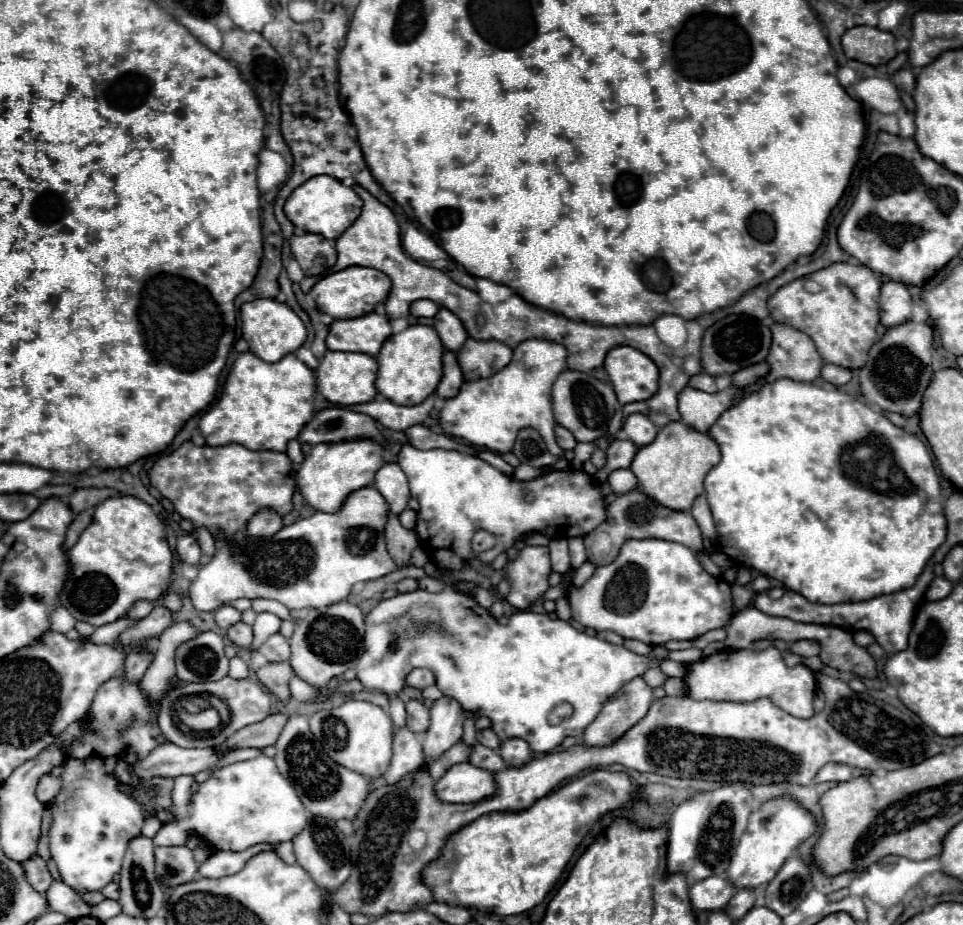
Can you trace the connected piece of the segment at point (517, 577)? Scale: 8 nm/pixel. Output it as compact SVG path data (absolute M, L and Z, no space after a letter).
M524 546L520 556L504 566L504 576L512 580L512 590L506 596L508 604L516 610L530 608L548 590L550 572L550 554L546 546Z

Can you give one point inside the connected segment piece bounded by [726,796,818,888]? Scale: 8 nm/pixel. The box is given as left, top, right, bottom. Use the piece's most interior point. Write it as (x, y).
(779, 826)

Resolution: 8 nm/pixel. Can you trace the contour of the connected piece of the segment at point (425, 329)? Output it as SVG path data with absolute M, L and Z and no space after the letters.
M414 324L400 334L392 334L376 356L380 366L376 378L378 392L396 404L420 404L436 390L442 378L442 354L444 344L432 326Z

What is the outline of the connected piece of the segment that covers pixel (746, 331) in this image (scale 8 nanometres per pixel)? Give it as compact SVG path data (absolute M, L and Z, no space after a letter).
M730 314L718 322L714 322L702 338L702 368L710 376L734 374L746 366L764 362L770 350L772 332L760 320L746 314Z

